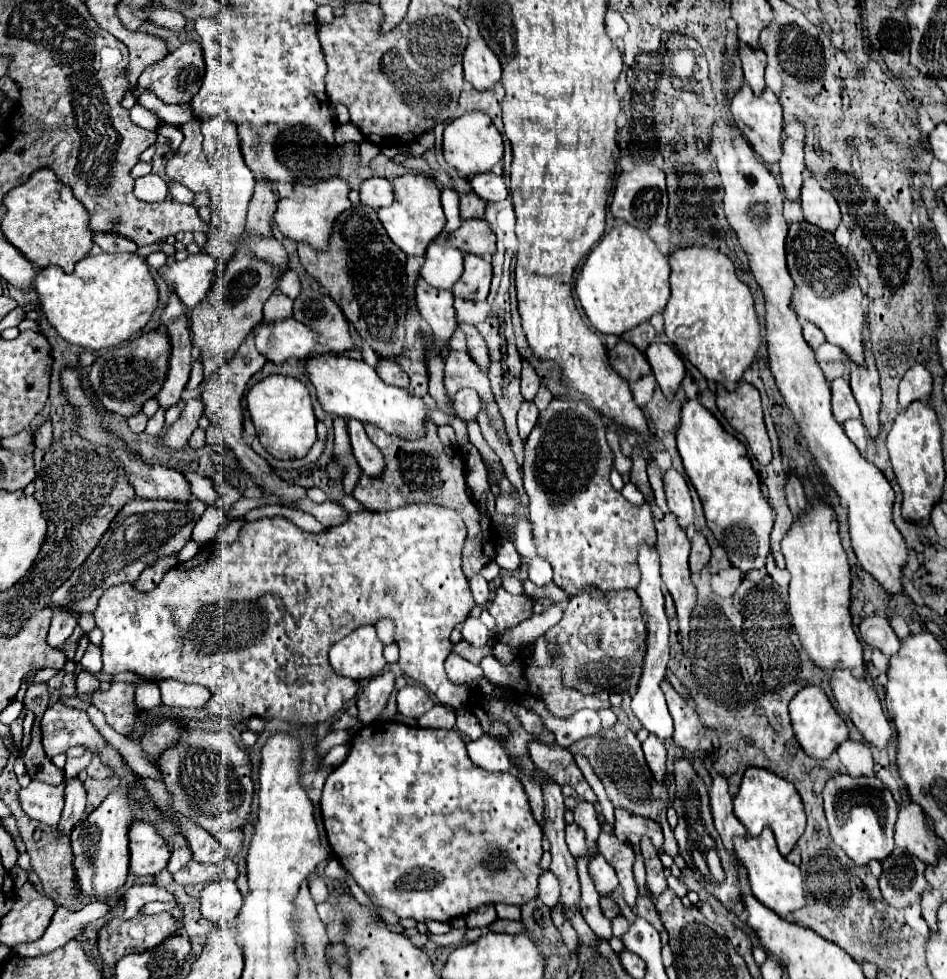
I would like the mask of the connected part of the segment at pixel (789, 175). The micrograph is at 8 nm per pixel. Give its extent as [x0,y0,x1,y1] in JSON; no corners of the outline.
[780,122,804,200]

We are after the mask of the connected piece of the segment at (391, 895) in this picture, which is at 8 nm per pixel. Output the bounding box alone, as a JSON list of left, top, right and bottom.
[320,722,542,922]

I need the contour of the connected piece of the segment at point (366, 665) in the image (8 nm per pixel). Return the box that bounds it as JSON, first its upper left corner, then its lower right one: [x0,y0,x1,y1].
[330,626,386,680]

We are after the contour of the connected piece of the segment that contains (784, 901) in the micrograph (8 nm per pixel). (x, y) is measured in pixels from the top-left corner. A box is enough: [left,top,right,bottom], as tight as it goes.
[734,828,806,914]

